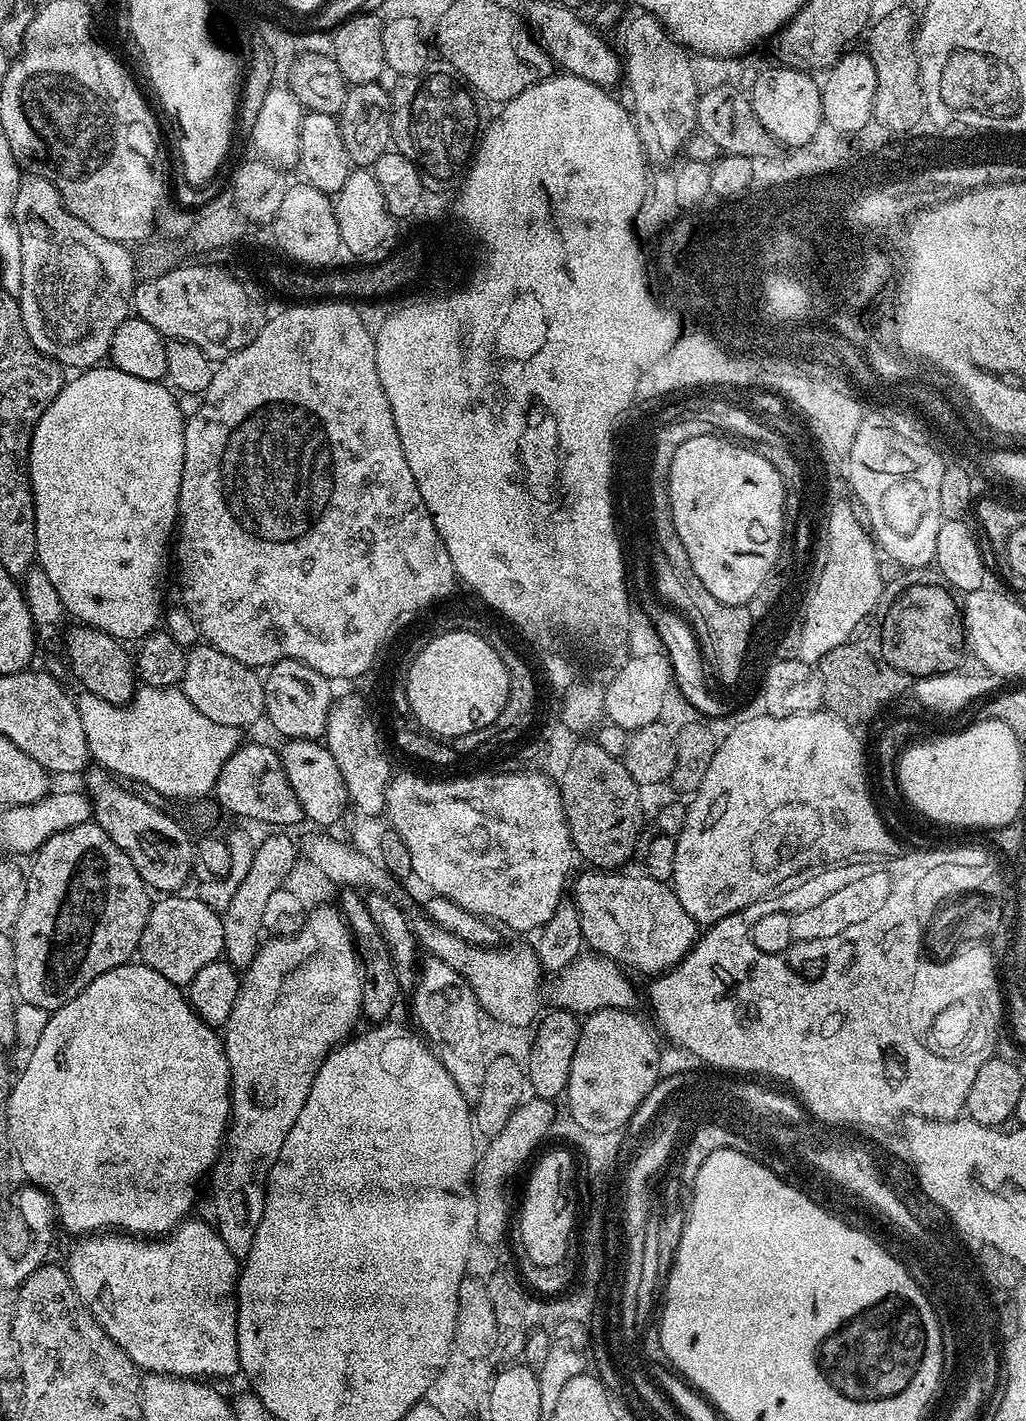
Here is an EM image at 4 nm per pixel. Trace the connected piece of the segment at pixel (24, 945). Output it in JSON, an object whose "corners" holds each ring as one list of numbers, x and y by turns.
{"corners":[[94,822,79,824,70,830,62,830,58,834,54,834,36,851,31,860,32,869,29,867,26,872,28,877,26,902,22,906,22,914,18,914,16,927,10,932,14,942,14,970,16,971,14,988,23,1003,55,1010,61,1008,66,1002,70,1002,70,998,74,998,86,986,90,986,90,982,94,982,94,978,106,974,106,970,114,970,118,966,129,963,137,955,142,930,146,930,146,918,150,914,153,901,148,900,150,889,138,874,138,870,134,870,134,862,130,862,130,858,110,838,110,834,106,834,106,830,102,830,102,826,98,826]]}

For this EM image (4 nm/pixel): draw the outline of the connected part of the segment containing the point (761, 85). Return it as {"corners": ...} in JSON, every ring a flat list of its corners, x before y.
{"corners":[[761,67,750,91,752,109,758,114,758,122,766,126,773,141,789,144,789,149,795,150,809,145,822,123,822,98,820,84,815,75,799,68]]}

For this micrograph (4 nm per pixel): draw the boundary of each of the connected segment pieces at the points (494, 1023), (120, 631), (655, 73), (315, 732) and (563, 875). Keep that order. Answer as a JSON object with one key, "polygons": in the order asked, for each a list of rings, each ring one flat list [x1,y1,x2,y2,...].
{"polygons":[[[427,955,421,961,418,969,418,978,412,991,412,997,414,997,412,1004,416,1020,424,1030,423,1035,427,1041,436,1049,437,1056,446,1067,450,1078,453,1078,454,1084,461,1091,462,1096,470,1104,475,1104,481,1096,482,1083,489,1063,496,1057,507,1055,521,1062,527,1061,532,1049,533,1031,530,1026,511,1027,509,1023,504,1023,489,1015,477,1002,476,995,465,979,441,959]],[[97,366,67,381,52,405,38,418,38,426,32,435,28,455,28,476,32,479,32,497,36,507,36,558,38,567,46,572,51,585,58,590,58,598,64,611,73,621,89,628,97,628,121,642,139,642,161,623,160,579,164,576,170,556,170,545,178,528,180,515,180,487,182,486,182,462,184,461,184,425,186,419,179,412,177,397,163,383,134,378,111,366]],[[642,12,639,13,638,17,636,17,626,28,624,32,624,80,630,84,630,94,633,98,632,104,630,103,630,110,632,113,633,120,636,126,636,133,639,136,639,142,643,147,645,152,645,157,652,163,652,161,656,164,662,164,658,166,664,166,666,162,674,159,678,152,679,154,683,151,686,143,692,137,692,135,697,131,697,104,694,103,694,84,692,84,692,76,690,76,690,70,688,70,688,64,686,64,686,60,684,60,684,56,682,56,681,45,677,43,675,39,665,30,663,24,656,19,656,17]],[[280,660,267,669,263,681,266,720,281,732,281,737,320,740,327,733,328,715,334,703,334,684,327,676,297,660]],[[407,770,401,771,401,774,393,775,386,790,386,802,384,803,386,816,392,819,389,820,391,827,395,828,398,834,402,834,402,842,406,842,406,850,410,850,410,866,413,877,417,881,420,879,429,888,427,890,429,893,450,898,450,902,462,906,462,910,475,916,482,916,485,920,491,920,505,929,508,927,513,928,516,932,533,931,532,933,535,933,546,922,550,922,550,918,554,918,554,910,560,901,565,899,566,885,569,883,568,871,572,868,572,856,574,860,574,849,568,823,561,816,564,807,562,802,558,801,555,789,546,780,537,776,469,780,464,783,457,783,452,778,446,778,446,780,428,779,427,775,413,779]]]}

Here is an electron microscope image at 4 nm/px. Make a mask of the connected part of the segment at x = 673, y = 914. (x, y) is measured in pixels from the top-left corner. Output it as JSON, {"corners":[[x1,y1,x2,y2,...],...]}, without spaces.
{"corners":[[584,870,570,888,570,896,576,905,584,943,593,953,606,956,625,969,637,968,640,972,659,974,673,968,696,944,698,925,686,910,682,910,682,902,678,902,676,891,671,883,655,880,647,874,640,876,623,876,620,870]]}

